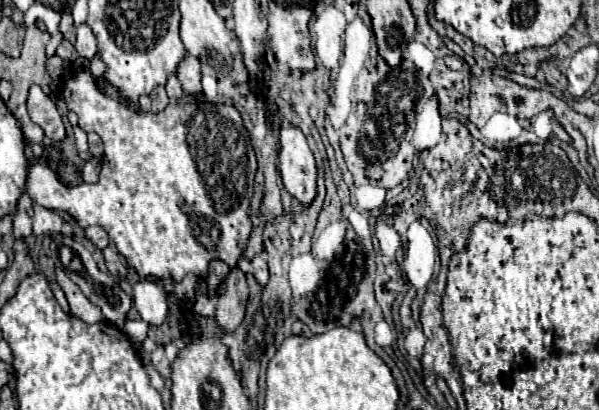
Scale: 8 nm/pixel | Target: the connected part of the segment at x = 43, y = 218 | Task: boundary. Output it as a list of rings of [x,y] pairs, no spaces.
[[[34,204],[32,208],[34,208],[34,216],[32,216],[34,235],[41,236],[53,232],[62,232],[62,234],[72,236],[72,226],[55,211],[42,208],[38,204]]]

